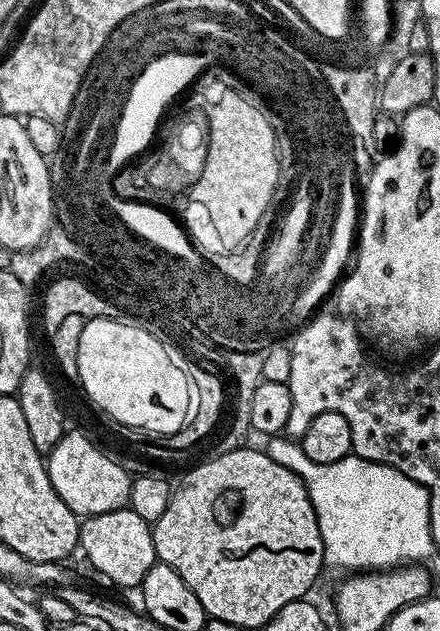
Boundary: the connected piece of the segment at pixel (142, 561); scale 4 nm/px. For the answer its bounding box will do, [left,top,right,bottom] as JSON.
[79,506,157,589]

